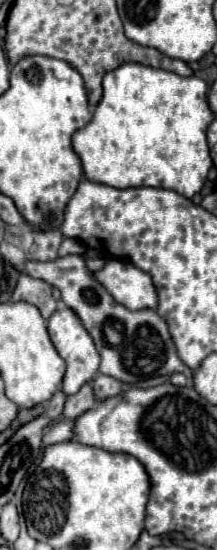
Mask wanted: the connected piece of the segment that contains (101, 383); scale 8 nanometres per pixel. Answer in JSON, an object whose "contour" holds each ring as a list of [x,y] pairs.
{"contour":[[[107,375],[95,377],[91,385],[93,385],[97,401],[105,401],[105,397],[115,397],[117,393],[121,393],[121,387],[123,387],[121,381],[117,381],[113,377],[107,377]]]}

